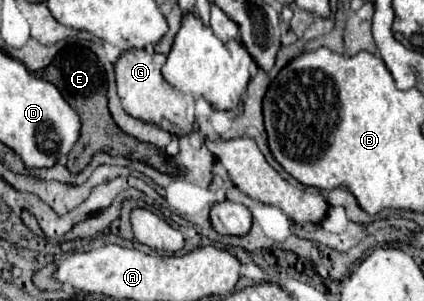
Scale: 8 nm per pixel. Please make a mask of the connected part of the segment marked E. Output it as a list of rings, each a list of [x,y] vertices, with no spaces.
[[[65,45],[57,53],[53,63],[41,71],[41,77],[45,81],[51,81],[63,93],[63,99],[81,117],[81,137],[67,157],[67,169],[73,175],[81,173],[91,163],[93,155],[99,151],[109,153],[109,155],[121,155],[121,157],[127,157],[129,161],[141,161],[141,163],[145,163],[145,165],[149,165],[161,173],[173,175],[173,177],[177,175],[177,169],[171,169],[169,157],[163,151],[159,151],[155,145],[141,143],[141,141],[125,135],[115,125],[115,121],[111,119],[111,113],[107,109],[107,77],[105,77],[103,65],[99,63],[99,59],[93,55],[91,49],[87,49],[83,45]]]

